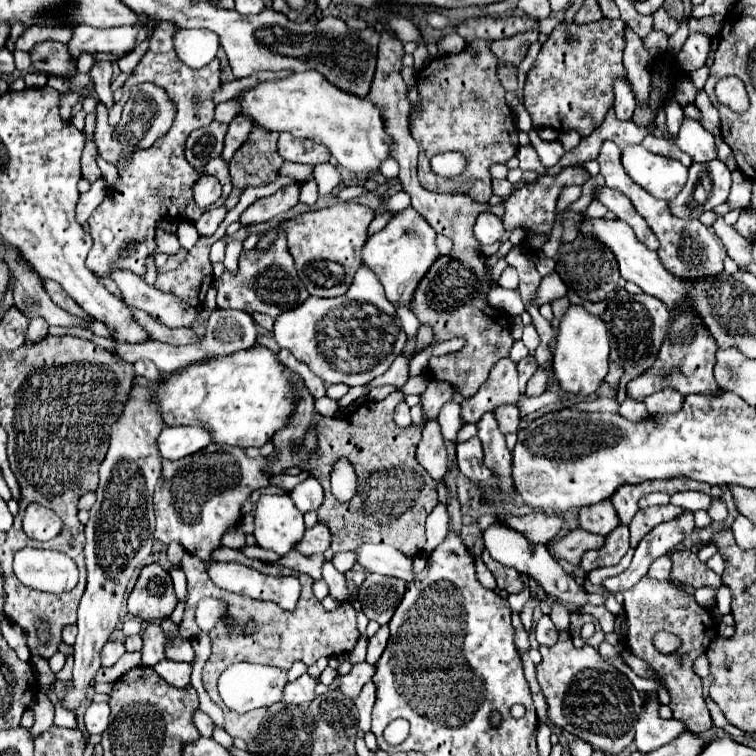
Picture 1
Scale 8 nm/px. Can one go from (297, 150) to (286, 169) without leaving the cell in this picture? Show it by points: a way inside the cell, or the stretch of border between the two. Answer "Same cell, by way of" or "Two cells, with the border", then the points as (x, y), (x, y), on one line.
Two cells, with the border (284, 161), (298, 164), (302, 163), (304, 164), (304, 166), (313, 166), (314, 168)

